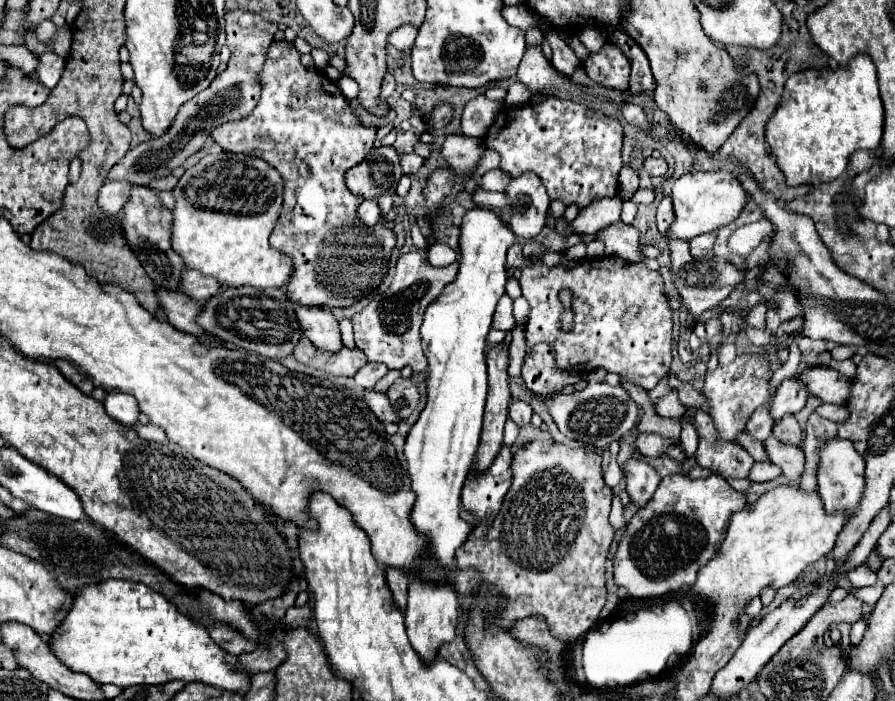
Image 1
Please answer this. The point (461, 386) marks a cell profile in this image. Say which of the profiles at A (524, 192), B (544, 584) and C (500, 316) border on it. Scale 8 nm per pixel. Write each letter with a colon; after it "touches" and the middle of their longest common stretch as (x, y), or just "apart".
A: touches (509, 227)
B: touches (461, 545)
C: touches (495, 310)

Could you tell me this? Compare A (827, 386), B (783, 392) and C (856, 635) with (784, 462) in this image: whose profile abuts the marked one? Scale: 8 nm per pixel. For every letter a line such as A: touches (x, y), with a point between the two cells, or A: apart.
A: apart
B: apart
C: apart

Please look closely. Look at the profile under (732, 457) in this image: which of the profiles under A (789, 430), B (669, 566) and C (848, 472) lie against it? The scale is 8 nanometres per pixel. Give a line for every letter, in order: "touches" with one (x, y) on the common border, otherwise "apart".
A: apart
B: touches (720, 475)
C: apart

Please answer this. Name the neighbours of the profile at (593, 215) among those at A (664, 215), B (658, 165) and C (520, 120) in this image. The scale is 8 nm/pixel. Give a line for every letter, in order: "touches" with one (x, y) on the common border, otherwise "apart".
A: apart
B: apart
C: touches (597, 199)

